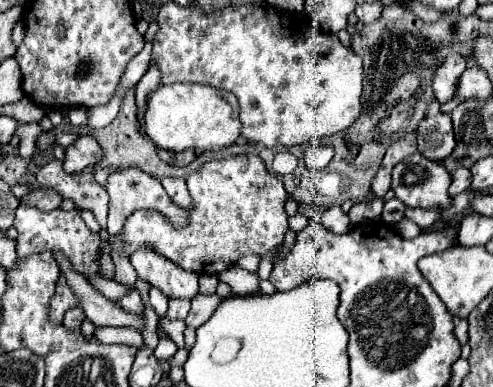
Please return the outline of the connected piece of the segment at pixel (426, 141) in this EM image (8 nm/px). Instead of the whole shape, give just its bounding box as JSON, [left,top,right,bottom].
[418,114,454,160]

